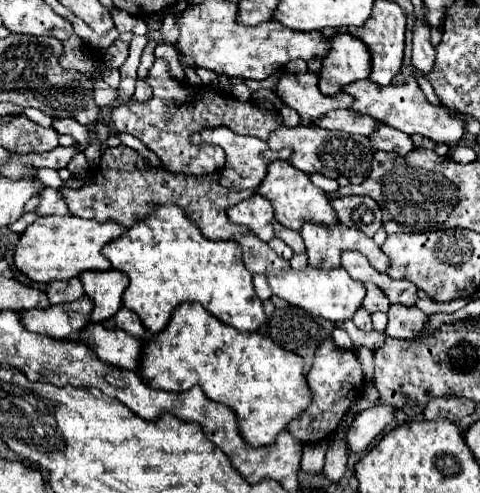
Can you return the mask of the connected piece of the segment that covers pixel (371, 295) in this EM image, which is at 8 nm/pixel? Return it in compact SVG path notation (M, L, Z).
M365 285L365 289L367 289L367 295L362 303L362 307L367 309L367 311L371 311L371 313L375 313L375 311L389 311L389 301L387 301L387 295L377 287L377 285Z

